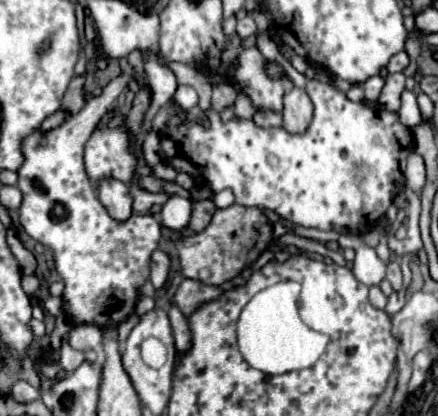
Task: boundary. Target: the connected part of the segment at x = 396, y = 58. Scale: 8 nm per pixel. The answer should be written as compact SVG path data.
M398 52L398 54L394 54L390 58L386 70L388 70L388 74L394 74L394 72L402 72L406 66L408 66L408 54L406 52Z

